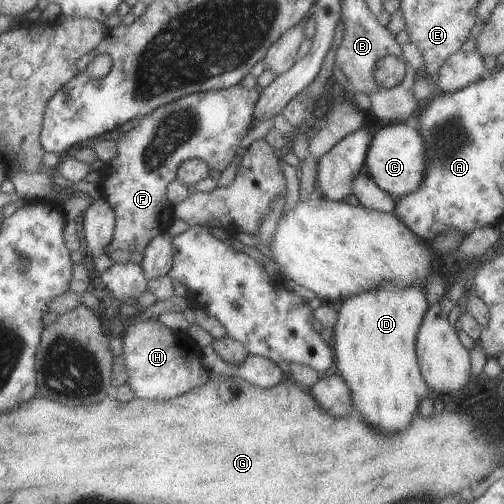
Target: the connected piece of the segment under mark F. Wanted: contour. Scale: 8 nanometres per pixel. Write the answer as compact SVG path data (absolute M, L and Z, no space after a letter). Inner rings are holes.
M237 83L229 88L191 93L139 117L138 124L117 140L115 158L105 163L99 172L101 196L114 212L113 234L102 252L109 256L113 250L128 250L141 255L154 236L165 233L174 216L172 206L167 202L166 186L176 178L178 166L183 161L198 158L207 164L212 175L221 173L234 160L233 155L239 141L249 130L257 99L258 92L255 87L247 90Z

